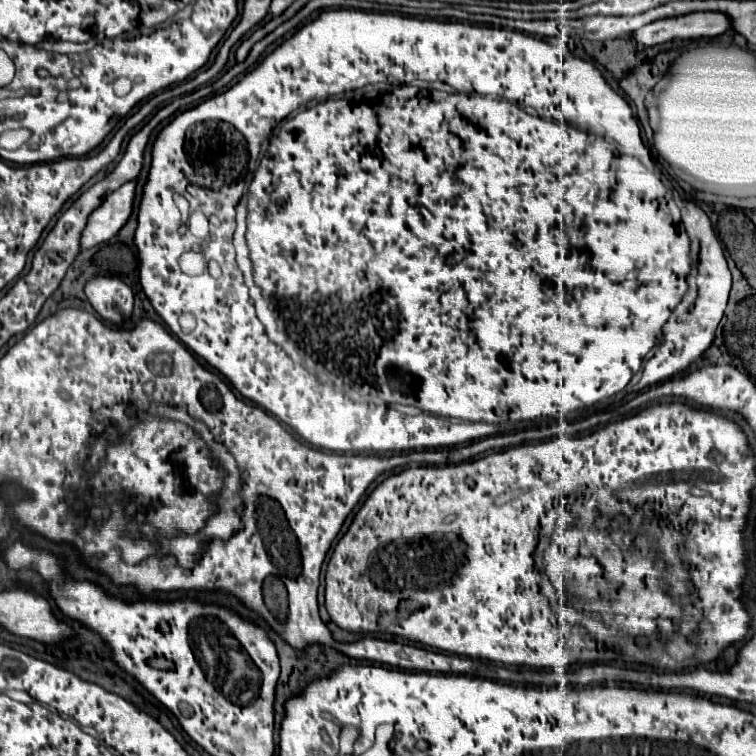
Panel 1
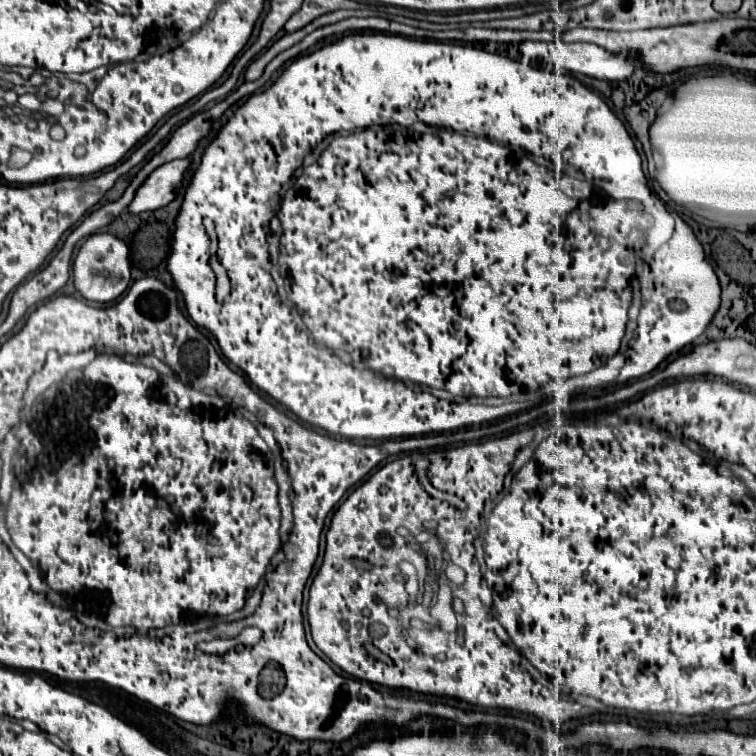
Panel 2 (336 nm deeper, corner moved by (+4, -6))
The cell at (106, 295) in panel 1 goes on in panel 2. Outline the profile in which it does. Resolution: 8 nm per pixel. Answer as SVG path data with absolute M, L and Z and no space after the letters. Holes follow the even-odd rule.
M92 234L78 250L72 270L74 270L74 286L86 300L112 302L128 288L130 282L128 246L116 234Z

